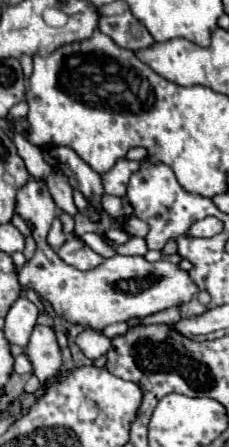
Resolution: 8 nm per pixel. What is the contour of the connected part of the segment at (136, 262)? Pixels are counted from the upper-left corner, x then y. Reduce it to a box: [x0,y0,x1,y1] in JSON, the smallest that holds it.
[16,178,198,328]

